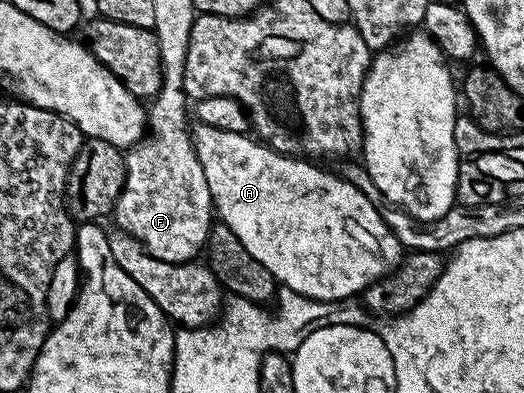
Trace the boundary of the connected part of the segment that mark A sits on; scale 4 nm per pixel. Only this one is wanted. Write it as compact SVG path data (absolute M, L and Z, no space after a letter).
M195 123L191 127L191 137L193 148L197 154L198 160L204 170L204 175L210 189L211 200L213 209L219 218L219 221L239 238L240 242L244 245L244 250L255 258L256 262L260 262L262 266L270 274L274 280L285 288L292 289L306 300L318 300L336 302L338 300L346 300L359 295L364 292L370 284L375 281L381 280L385 275L389 275L400 265L404 255L404 249L399 239L392 234L392 230L384 222L381 209L375 206L376 203L371 197L363 194L360 189L348 182L345 177L341 175L334 175L314 164L313 161L303 157L285 156L280 152L275 151L274 148L268 147L266 144L258 141L255 137L247 133L228 132L228 130L218 129L210 125Z

